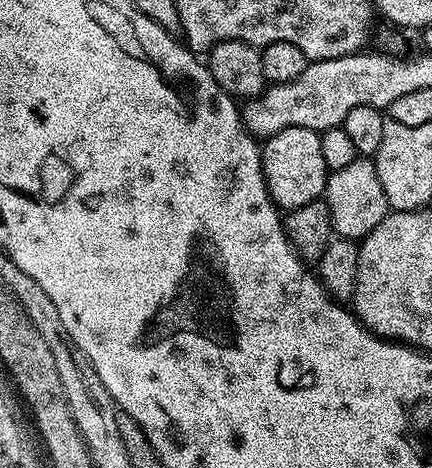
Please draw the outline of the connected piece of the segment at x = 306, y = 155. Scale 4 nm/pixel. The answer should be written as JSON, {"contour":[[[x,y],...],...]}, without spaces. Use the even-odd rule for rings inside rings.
{"contour":[[[289,127],[285,131],[277,131],[272,137],[266,138],[262,142],[261,152],[267,190],[271,200],[275,202],[280,210],[286,211],[297,207],[305,207],[305,203],[318,201],[324,196],[329,171],[325,167],[325,158],[321,156],[321,139],[316,130],[306,129],[305,127]]]}

